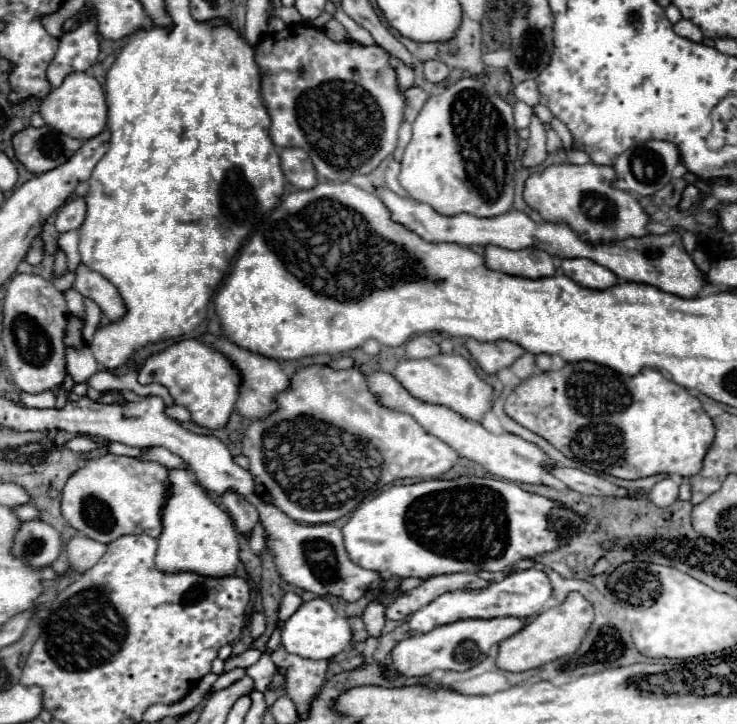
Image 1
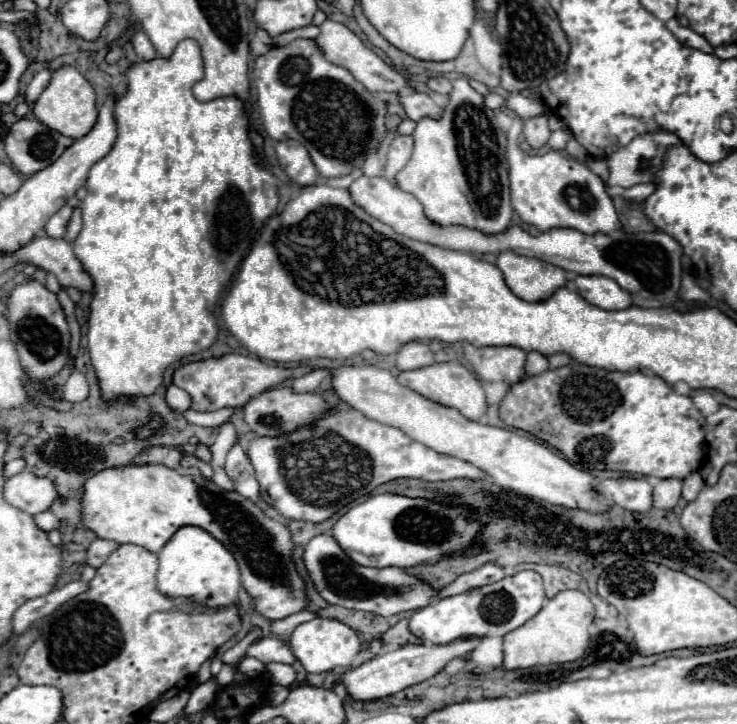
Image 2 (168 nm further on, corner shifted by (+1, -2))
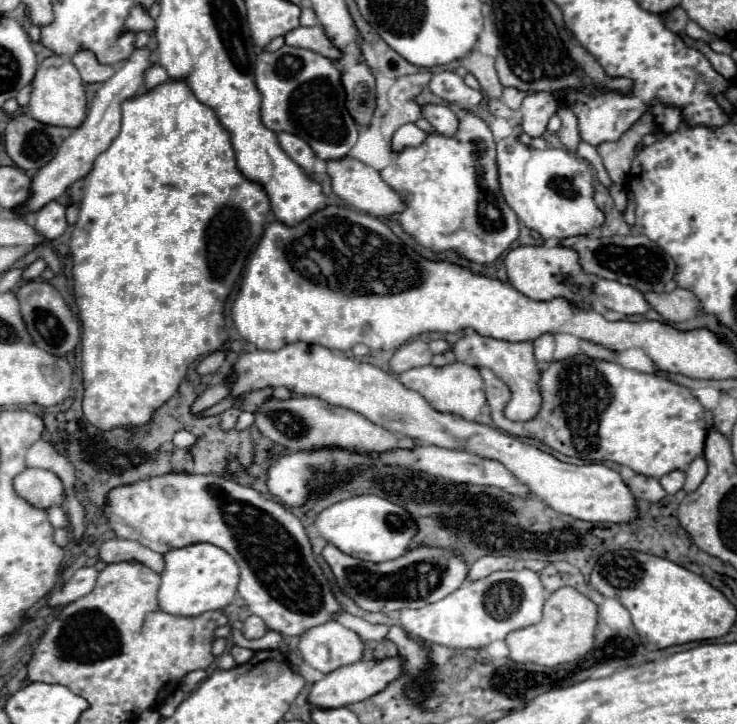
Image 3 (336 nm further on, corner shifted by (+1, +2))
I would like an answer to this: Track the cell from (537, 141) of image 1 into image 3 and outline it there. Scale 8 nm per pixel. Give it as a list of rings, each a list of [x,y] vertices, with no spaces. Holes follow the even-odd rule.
[[[534,92],[522,100],[522,130],[532,138],[546,132],[546,124],[552,114],[556,114],[558,104],[548,92]]]

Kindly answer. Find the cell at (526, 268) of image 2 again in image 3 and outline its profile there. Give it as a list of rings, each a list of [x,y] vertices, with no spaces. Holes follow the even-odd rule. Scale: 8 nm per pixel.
[[[518,246],[506,254],[504,260],[510,284],[532,300],[554,300],[564,298],[574,310],[590,308],[594,296],[594,276],[586,274],[578,264],[578,254],[566,246]]]

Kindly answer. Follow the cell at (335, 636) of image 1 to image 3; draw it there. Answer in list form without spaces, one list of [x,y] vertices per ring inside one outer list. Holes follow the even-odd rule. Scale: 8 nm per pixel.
[[[336,620],[310,628],[300,636],[298,644],[298,652],[302,654],[304,662],[324,674],[340,666],[360,662],[362,650],[362,638]]]

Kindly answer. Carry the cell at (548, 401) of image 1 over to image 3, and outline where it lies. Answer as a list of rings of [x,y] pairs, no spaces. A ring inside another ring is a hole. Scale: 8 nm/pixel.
[[[584,354],[562,362],[550,362],[542,370],[540,378],[540,392],[544,398],[542,410],[528,422],[512,422],[502,412],[506,400],[510,400],[510,390],[506,384],[502,384],[502,380],[498,380],[488,368],[478,368],[478,372],[486,384],[486,400],[492,410],[492,420],[500,430],[518,438],[536,438],[564,456],[596,462],[616,462],[620,466],[632,468],[636,474],[654,478],[662,478],[672,470],[684,472],[694,458],[702,456],[706,438],[704,408],[688,386],[680,386],[682,384],[673,382],[667,375],[654,376],[638,370],[628,370],[616,362],[592,360]]]

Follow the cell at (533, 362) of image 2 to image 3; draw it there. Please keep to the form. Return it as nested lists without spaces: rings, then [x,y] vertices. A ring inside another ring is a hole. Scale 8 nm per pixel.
[[[542,334],[534,340],[534,354],[538,362],[552,362],[552,352],[554,352],[554,336],[552,334]]]

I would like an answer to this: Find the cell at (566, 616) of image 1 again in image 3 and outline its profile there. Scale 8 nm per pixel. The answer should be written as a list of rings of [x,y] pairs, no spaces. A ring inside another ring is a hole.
[[[566,586],[556,590],[542,608],[544,608],[544,618],[538,624],[530,628],[514,630],[510,632],[510,636],[506,636],[510,658],[514,662],[558,666],[564,662],[574,662],[592,650],[594,632],[596,632],[596,604],[588,596],[580,594],[576,588]]]

